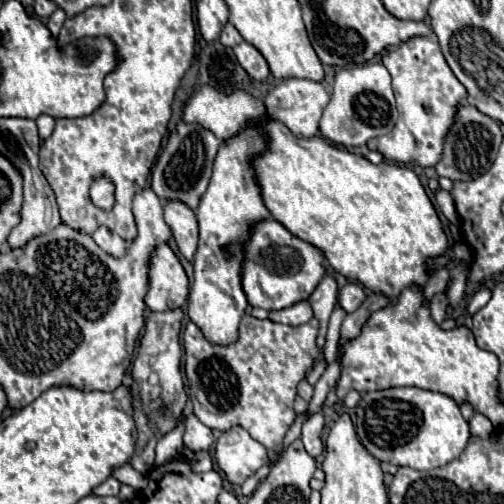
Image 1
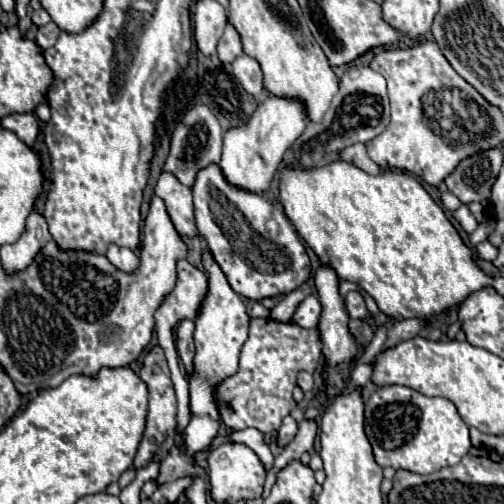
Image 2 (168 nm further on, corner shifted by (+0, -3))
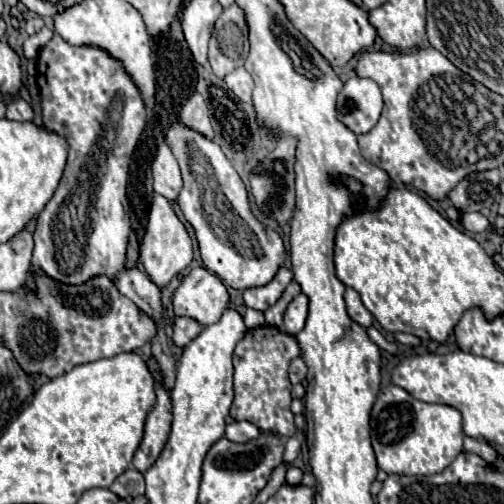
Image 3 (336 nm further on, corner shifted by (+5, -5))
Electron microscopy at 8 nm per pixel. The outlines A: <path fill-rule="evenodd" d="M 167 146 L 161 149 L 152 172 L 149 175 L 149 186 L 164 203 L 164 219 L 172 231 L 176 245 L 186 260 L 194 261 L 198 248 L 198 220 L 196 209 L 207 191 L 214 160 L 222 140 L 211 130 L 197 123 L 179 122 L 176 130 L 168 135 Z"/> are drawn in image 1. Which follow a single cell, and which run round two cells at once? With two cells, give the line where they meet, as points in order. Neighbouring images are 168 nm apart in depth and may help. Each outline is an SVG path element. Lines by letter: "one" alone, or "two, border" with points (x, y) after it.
A: two, border (164, 203), (168, 199), (181, 199), (195, 211)

